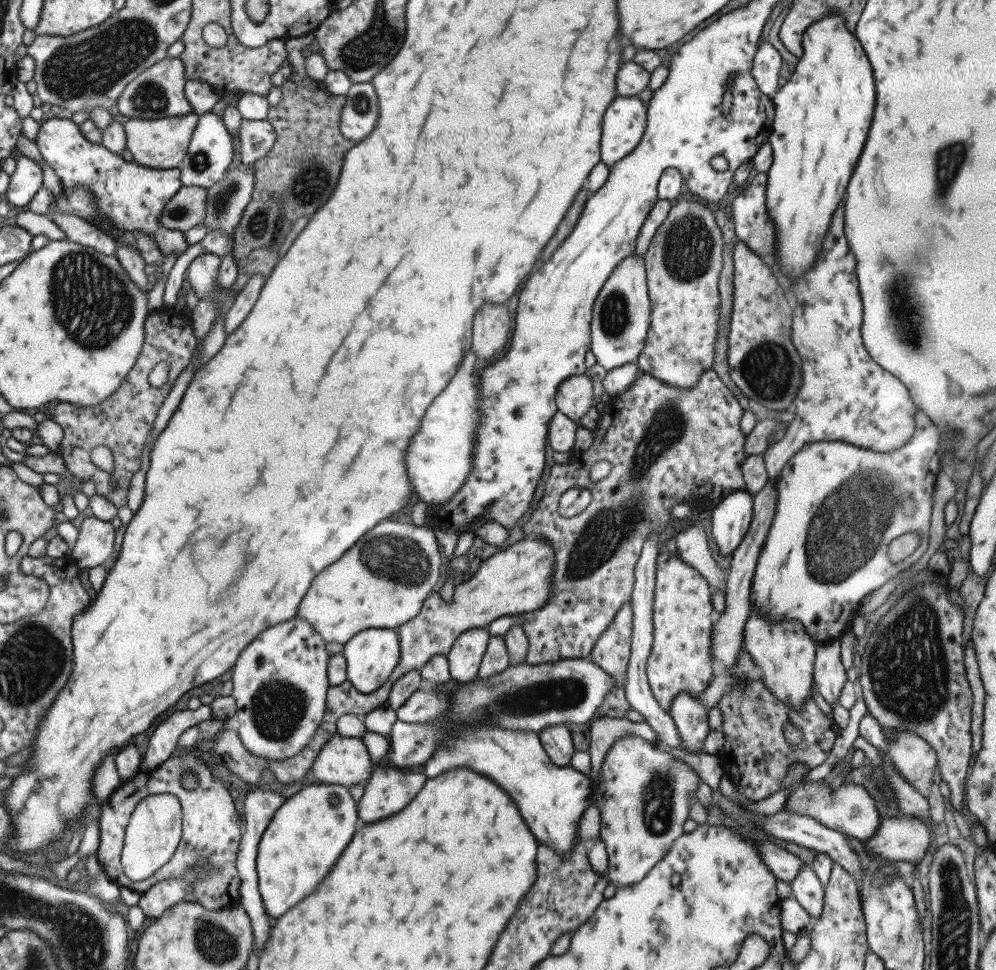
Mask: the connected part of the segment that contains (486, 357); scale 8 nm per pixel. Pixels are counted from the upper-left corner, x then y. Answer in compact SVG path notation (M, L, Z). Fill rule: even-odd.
M485 302L473 317L470 348L482 365L490 364L499 352L505 350L511 323L506 305Z

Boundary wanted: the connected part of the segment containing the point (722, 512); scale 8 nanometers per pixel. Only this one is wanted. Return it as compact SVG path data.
M735 490L711 510L711 536L721 556L731 554L745 536L752 517L753 494Z

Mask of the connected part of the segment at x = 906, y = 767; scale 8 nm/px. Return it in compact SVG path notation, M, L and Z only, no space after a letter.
M897 732L889 738L884 737L890 762L892 762L896 772L921 796L928 797L929 787L933 783L933 772L935 772L936 752L922 738L915 736L913 732Z

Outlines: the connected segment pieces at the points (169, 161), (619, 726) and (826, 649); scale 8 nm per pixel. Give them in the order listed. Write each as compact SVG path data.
M197 114L165 117L155 120L130 118L123 124L125 148L129 150L133 161L152 170L178 169L181 159L187 152L189 137L197 124Z
M604 716L599 720L591 722L588 729L588 750L590 754L589 773L587 780L591 786L594 786L596 776L598 775L603 757L607 749L615 743L615 739L621 738L621 735L633 733L639 735L650 743L657 741L655 732L645 722L631 722L627 719L615 719Z
M839 639L816 645L812 683L829 707L837 702L842 687L852 675L847 674L841 664Z

